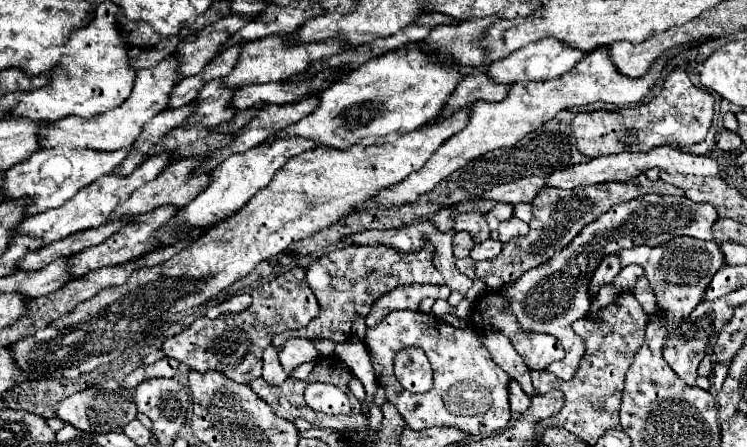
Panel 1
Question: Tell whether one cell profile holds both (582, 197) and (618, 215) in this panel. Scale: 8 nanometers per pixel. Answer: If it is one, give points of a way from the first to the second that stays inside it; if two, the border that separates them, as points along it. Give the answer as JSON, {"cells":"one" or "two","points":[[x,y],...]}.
{"cells":"two","points":[[574,237],[577,237],[578,233],[581,233],[586,225],[607,213],[614,205],[652,194]]}

